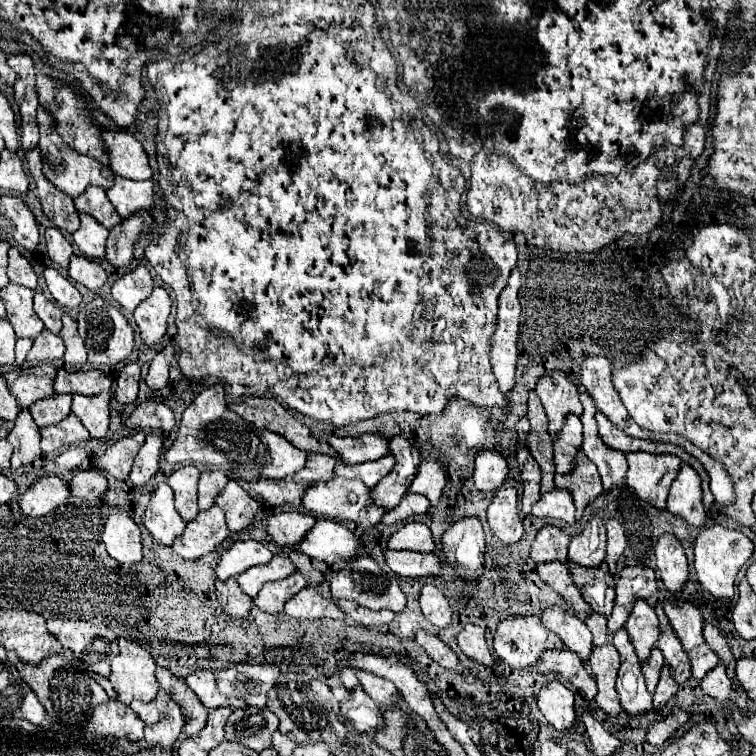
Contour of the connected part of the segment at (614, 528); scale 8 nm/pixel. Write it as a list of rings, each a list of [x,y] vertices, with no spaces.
[[[609,518],[607,520],[607,558],[605,558],[605,562],[609,564],[609,570],[613,574],[615,574],[615,564],[619,560],[619,556],[623,554],[625,546],[627,546],[627,540],[625,540],[623,526],[615,518]]]

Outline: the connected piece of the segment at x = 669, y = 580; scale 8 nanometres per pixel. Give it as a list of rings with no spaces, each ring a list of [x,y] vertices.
[[[661,534],[655,544],[657,568],[661,572],[661,580],[669,592],[679,592],[689,576],[687,572],[687,556],[675,534]]]

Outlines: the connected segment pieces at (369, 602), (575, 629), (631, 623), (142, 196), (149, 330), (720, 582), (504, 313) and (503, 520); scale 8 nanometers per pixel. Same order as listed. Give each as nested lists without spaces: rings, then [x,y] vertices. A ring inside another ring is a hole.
[[[357,558],[353,562],[349,562],[345,568],[341,568],[333,580],[331,580],[331,596],[333,598],[347,598],[347,600],[355,600],[359,606],[365,606],[369,610],[381,610],[381,608],[389,608],[393,612],[401,612],[405,608],[405,600],[407,596],[401,592],[399,588],[399,580],[395,576],[385,574],[379,564],[373,558]]]
[[[553,604],[543,610],[541,620],[543,626],[555,632],[569,650],[577,652],[581,660],[587,660],[591,652],[591,632],[579,616],[573,616],[573,612],[569,612],[565,606]]]
[[[639,598],[635,602],[635,608],[633,608],[627,624],[625,624],[625,630],[629,632],[629,636],[633,640],[639,660],[647,660],[647,656],[651,654],[651,650],[655,648],[655,644],[661,636],[655,608]]]
[[[113,174],[113,184],[105,192],[107,192],[107,198],[111,200],[111,204],[115,206],[117,214],[121,218],[127,218],[141,208],[153,206],[155,186],[151,180],[135,182],[135,180],[127,180],[127,178]]]
[[[153,288],[151,296],[145,298],[135,310],[135,322],[141,338],[147,346],[155,346],[167,332],[167,316],[171,310],[171,298],[163,288]]]
[[[719,522],[703,526],[695,540],[695,572],[701,586],[717,598],[731,598],[735,590],[735,576],[751,558],[753,542],[739,530],[725,528]]]
[[[499,300],[499,320],[491,336],[491,366],[493,374],[503,392],[509,392],[515,384],[515,364],[517,364],[517,334],[519,334],[519,300]]]
[[[513,486],[499,488],[491,506],[487,508],[487,524],[491,532],[505,544],[521,540],[523,522],[517,510],[517,490]]]

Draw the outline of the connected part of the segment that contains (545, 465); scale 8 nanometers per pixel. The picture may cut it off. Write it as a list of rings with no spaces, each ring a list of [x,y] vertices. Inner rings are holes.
[[[535,392],[529,394],[527,402],[527,418],[531,422],[531,430],[527,434],[527,448],[533,454],[533,458],[539,462],[541,468],[541,492],[549,492],[553,484],[553,474],[555,474],[555,462],[553,462],[553,444],[551,436],[547,430],[547,416],[545,410],[537,398]]]

